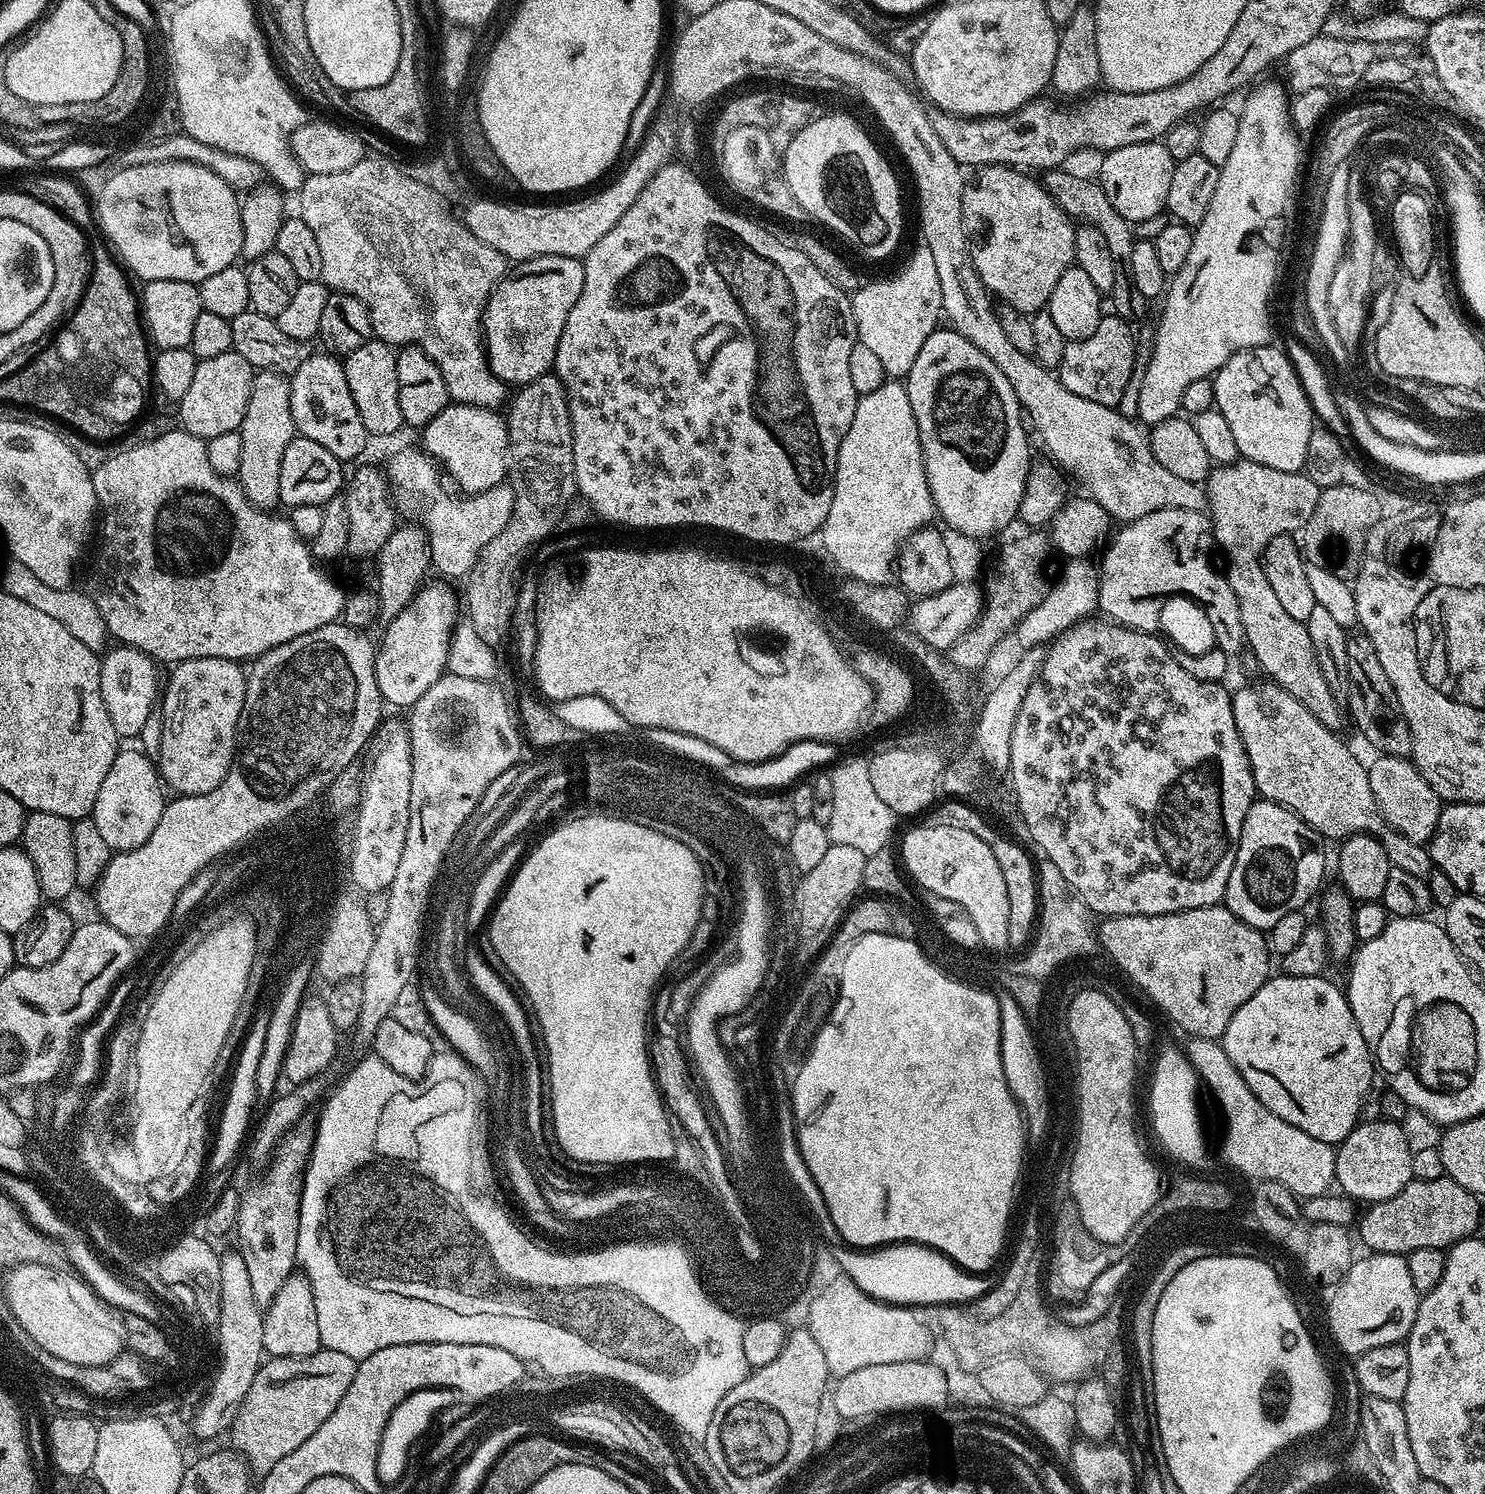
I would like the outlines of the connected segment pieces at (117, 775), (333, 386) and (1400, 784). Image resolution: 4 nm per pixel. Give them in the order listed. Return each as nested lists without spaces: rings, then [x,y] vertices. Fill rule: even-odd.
[[[135,747],[127,748],[117,752],[114,766],[110,766],[106,773],[90,813],[106,846],[110,846],[113,853],[133,851],[142,846],[142,842],[154,834],[154,826],[158,826],[158,818],[162,818],[166,803],[166,788],[153,757]]]
[[[309,354],[306,362],[290,376],[290,414],[297,433],[318,446],[326,446],[334,458],[341,462],[359,461],[368,448],[370,437],[362,418],[358,418],[358,406],[354,406],[354,394],[346,382],[343,363],[335,355]]]
[[[1382,754],[1375,758],[1367,767],[1368,781],[1381,819],[1385,819],[1395,833],[1410,842],[1427,845],[1436,835],[1438,818],[1444,805],[1440,795],[1422,778],[1421,772],[1407,757]]]

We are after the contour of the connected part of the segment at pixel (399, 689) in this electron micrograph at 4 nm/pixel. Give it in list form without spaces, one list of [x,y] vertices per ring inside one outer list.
[[[431,583],[427,586],[421,587],[420,591],[412,597],[411,602],[408,603],[403,610],[395,613],[396,616],[394,618],[394,622],[390,622],[383,629],[384,645],[381,643],[376,653],[376,681],[378,682],[381,701],[383,701],[385,705],[393,704],[396,708],[404,708],[404,710],[411,709],[412,705],[418,702],[418,698],[422,698],[422,694],[426,694],[426,690],[430,690],[430,686],[434,686],[434,682],[438,682],[440,680],[448,663],[449,645],[452,644],[454,640],[454,637],[452,637],[452,627],[456,624],[456,598],[458,602],[458,596],[455,596],[455,594],[452,593],[444,584],[430,584]]]

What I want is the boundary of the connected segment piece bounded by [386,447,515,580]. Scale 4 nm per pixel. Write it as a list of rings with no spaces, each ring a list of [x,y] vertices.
[[[404,448],[394,453],[388,470],[386,468],[394,507],[401,517],[413,516],[417,520],[413,521],[427,536],[431,567],[444,576],[463,579],[473,568],[479,551],[511,520],[515,494],[511,485],[505,482],[485,488],[483,492],[464,494],[468,496],[451,496],[440,481],[441,469],[427,452],[416,448]]]

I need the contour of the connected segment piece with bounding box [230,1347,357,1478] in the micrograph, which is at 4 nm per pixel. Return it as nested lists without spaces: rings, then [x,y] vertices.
[[[321,1347],[320,1351],[309,1356],[273,1356],[265,1359],[260,1365],[258,1374],[254,1374],[254,1382],[246,1394],[240,1407],[236,1409],[236,1417],[232,1419],[230,1437],[231,1447],[246,1461],[257,1477],[263,1478],[270,1470],[274,1470],[274,1462],[282,1462],[286,1454],[298,1450],[330,1414],[338,1402],[342,1402],[342,1394],[350,1390],[350,1382],[354,1382],[357,1361],[350,1359],[338,1350]]]

